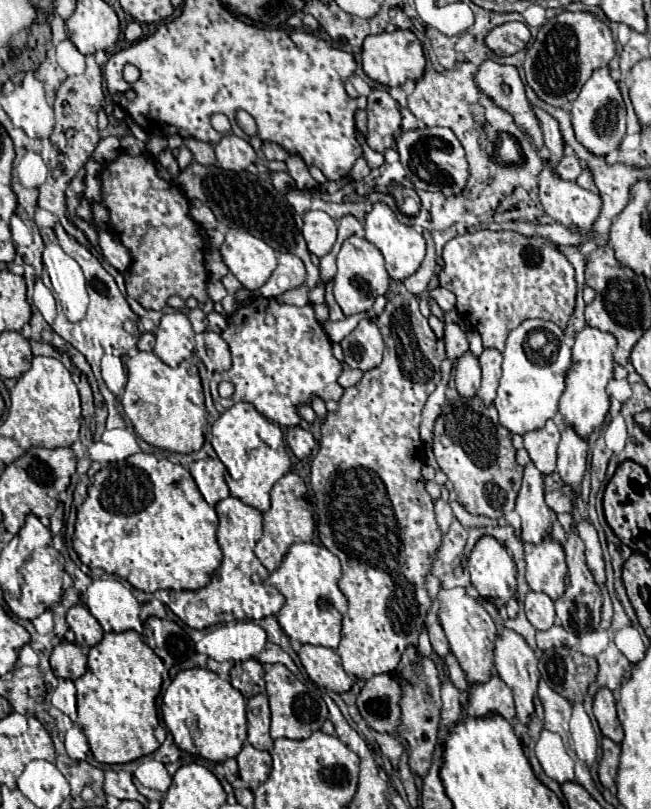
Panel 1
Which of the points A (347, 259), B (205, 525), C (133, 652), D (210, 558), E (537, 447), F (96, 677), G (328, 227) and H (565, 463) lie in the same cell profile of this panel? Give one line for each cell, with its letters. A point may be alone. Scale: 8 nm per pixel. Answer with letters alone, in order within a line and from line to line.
A
B D
C F
E
G
H

